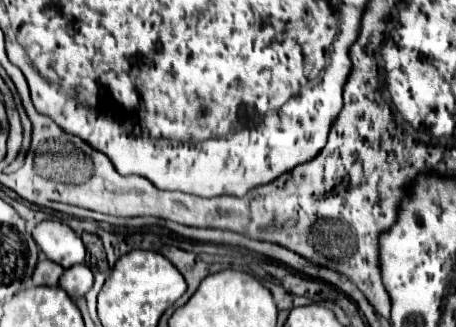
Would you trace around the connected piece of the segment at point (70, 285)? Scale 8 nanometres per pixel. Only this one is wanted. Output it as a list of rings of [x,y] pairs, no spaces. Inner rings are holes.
[[[79,264],[79,266],[71,266],[65,270],[59,286],[73,298],[83,298],[91,286],[93,286],[93,272],[85,266],[85,264]]]

